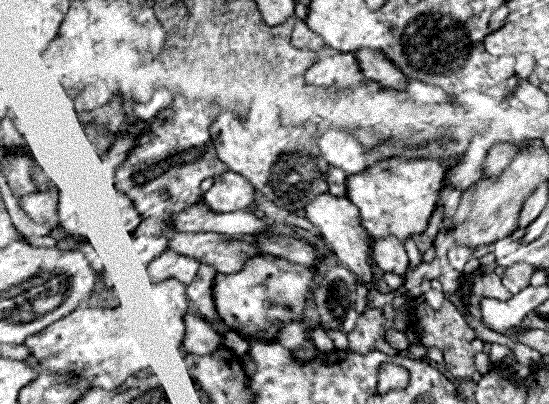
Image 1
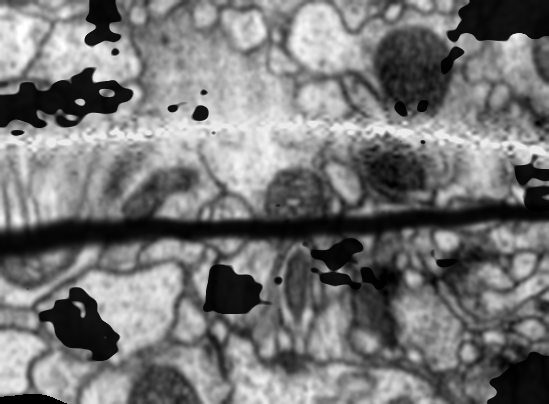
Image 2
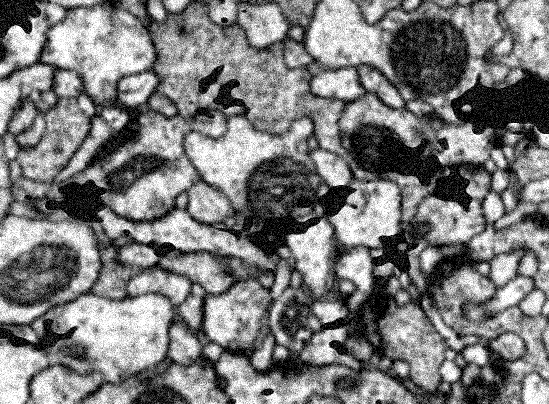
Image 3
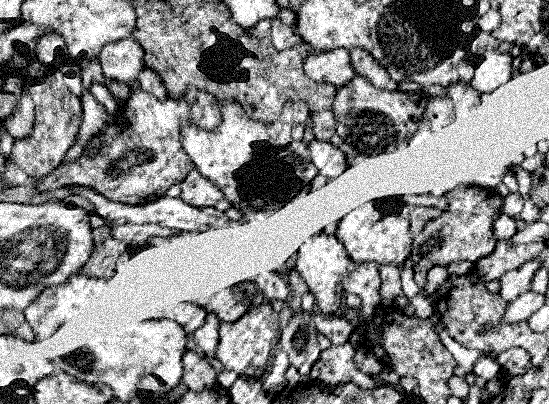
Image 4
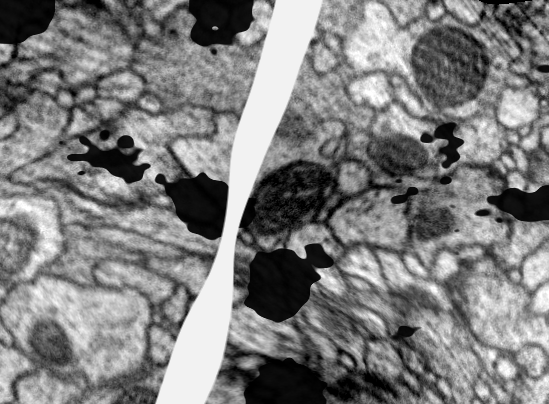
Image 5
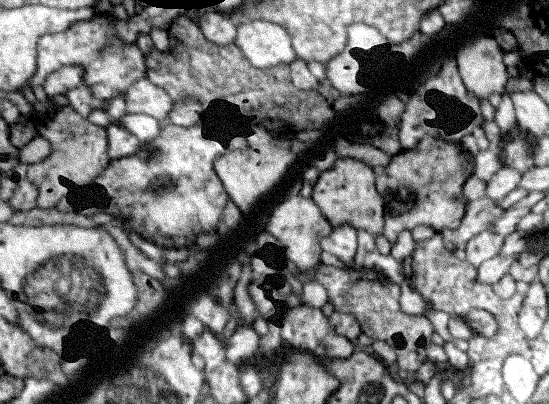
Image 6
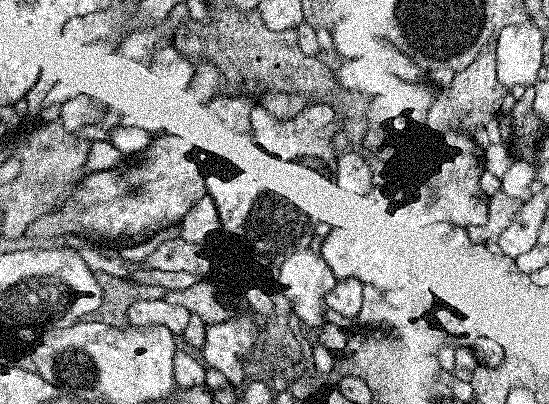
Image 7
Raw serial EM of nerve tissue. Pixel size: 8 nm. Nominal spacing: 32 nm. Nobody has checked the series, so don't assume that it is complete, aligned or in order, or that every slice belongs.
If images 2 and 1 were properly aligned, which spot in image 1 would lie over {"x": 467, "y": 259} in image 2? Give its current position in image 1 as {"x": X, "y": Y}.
{"x": 471, "y": 273}

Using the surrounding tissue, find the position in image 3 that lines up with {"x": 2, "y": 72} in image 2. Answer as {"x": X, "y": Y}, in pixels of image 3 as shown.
{"x": 15, "y": 56}

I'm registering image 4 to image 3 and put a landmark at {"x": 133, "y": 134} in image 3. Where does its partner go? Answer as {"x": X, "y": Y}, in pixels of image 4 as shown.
{"x": 126, "y": 121}

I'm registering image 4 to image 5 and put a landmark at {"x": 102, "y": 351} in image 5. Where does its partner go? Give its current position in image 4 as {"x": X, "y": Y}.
{"x": 133, "y": 371}

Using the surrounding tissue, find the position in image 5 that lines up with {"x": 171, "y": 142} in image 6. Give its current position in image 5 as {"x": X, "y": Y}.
{"x": 133, "y": 124}

